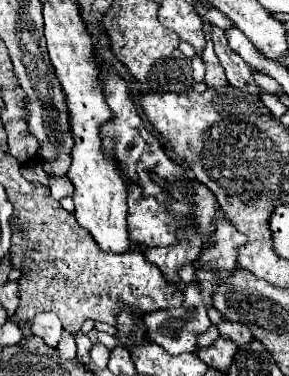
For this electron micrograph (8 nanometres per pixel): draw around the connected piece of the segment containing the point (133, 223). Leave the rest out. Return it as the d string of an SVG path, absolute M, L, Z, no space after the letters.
M134 184L128 194L128 234L134 244L148 246L172 246L176 240L172 216L154 198L142 198Z

